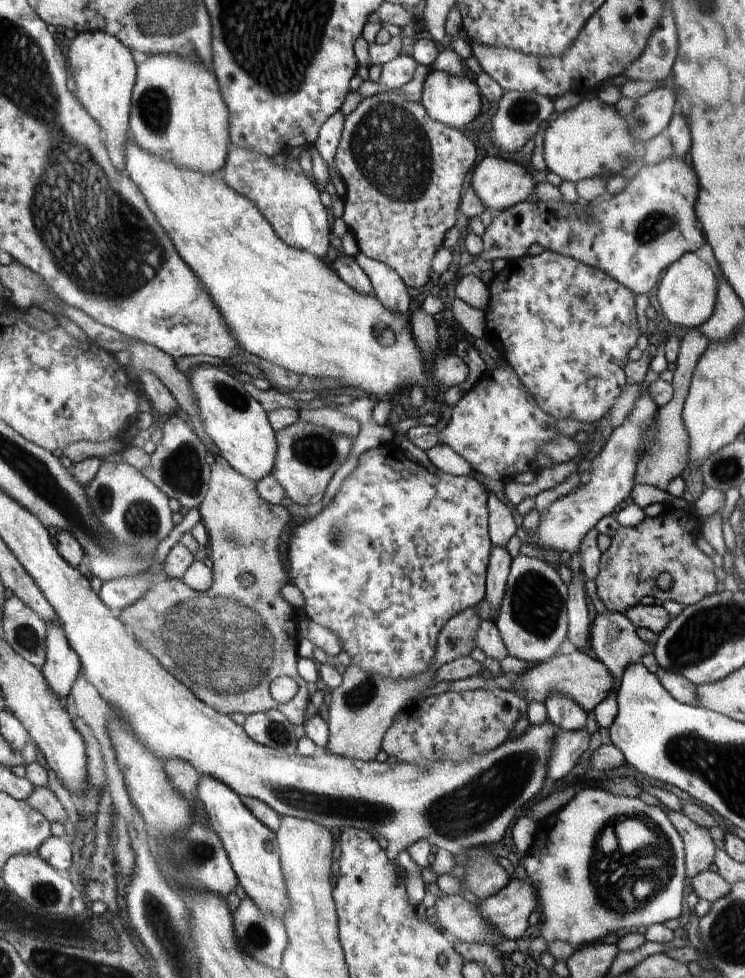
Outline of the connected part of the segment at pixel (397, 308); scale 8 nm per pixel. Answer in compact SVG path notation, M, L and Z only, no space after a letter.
M358 252L353 260L362 268L362 271L372 284L373 296L380 300L384 308L390 312L410 314L412 298L409 297L407 287L394 268L382 262L367 258Z

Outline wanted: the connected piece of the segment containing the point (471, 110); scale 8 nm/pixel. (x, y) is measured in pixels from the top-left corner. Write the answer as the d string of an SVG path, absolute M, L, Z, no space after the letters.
M434 69L426 76L421 98L421 103L435 121L458 130L466 128L480 114L480 108L484 108L480 106L478 86L470 78L466 77L466 75L456 76L437 69Z

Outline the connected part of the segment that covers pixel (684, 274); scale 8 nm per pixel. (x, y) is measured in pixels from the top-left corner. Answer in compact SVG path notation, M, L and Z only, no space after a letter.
M695 252L687 253L664 272L656 296L662 307L663 326L667 333L675 334L677 329L683 328L692 330L712 318L718 298L718 280L707 262Z

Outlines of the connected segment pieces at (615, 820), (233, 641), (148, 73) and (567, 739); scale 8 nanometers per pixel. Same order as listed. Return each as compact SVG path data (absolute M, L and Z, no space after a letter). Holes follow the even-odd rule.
M583 786L583 789L576 792L576 795L565 806L535 822L532 847L524 856L523 861L528 879L538 888L538 898L543 905L544 924L540 930L540 936L546 941L546 944L548 942L566 942L576 950L582 946L592 946L592 944L603 942L604 938L619 929L640 928L640 926L648 928L648 926L658 923L674 922L682 916L682 900L684 900L684 886L686 886L684 882L686 880L685 847L682 836L670 823L664 810L645 804L639 797L616 796L616 794L610 794L604 790Z
M222 455L214 457L214 462L211 463L211 473L209 480L209 492L206 493L204 500L198 506L201 512L201 521L205 525L208 535L208 552L213 562L213 583L212 586L205 590L203 593L192 590L186 583L183 583L180 579L166 579L160 581L147 588L147 591L137 600L134 604L124 607L120 613L117 614L117 618L120 619L126 626L127 630L134 634L139 640L139 643L146 647L146 650L153 654L158 662L168 671L170 676L178 679L184 686L188 687L193 694L205 703L206 706L214 708L214 710L221 712L225 715L234 715L235 713L243 713L244 715L267 712L268 710L277 709L282 712L289 719L289 722L294 727L303 725L307 718L304 712L307 709L307 705L311 704L311 695L308 691L307 683L302 680L302 676L298 674L296 669L298 663L298 656L296 656L296 646L298 646L298 632L296 632L296 610L291 604L288 604L282 596L280 596L280 589L286 584L286 572L280 564L280 554L278 554L278 546L280 546L280 538L284 534L284 528L288 526L290 522L290 514L286 508L282 508L282 505L274 505L273 503L268 504L268 501L263 499L257 491L257 483L253 479L246 478L246 475L241 475L237 470L234 470L233 466L230 466L229 462ZM242 574L252 574L254 577L254 584L248 588L240 585L240 576ZM280 676L288 676L292 678L298 684L298 693L289 702L283 704L277 704L274 698L270 697L270 686L276 678Z
M154 55L137 65L131 96L130 138L142 150L178 167L220 176L228 160L228 110L212 71L180 56Z
M586 727L576 732L558 731L554 738L548 768L546 768L546 779L555 782L568 776L588 749L590 739L591 736L586 732Z

